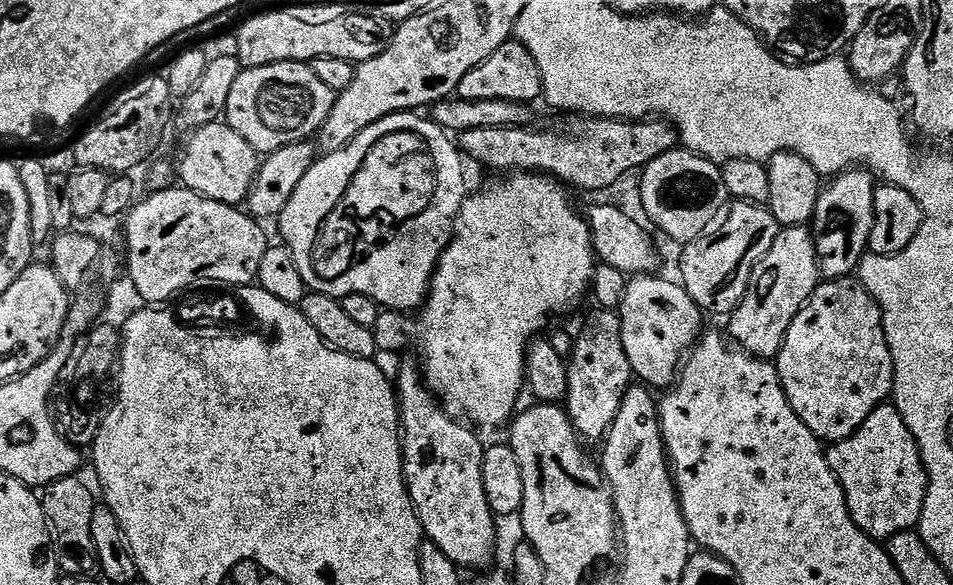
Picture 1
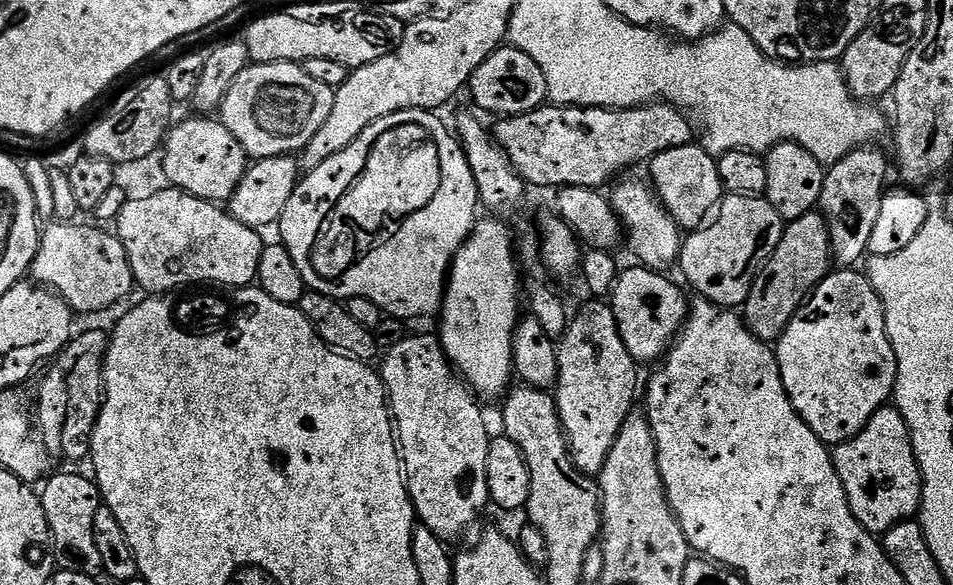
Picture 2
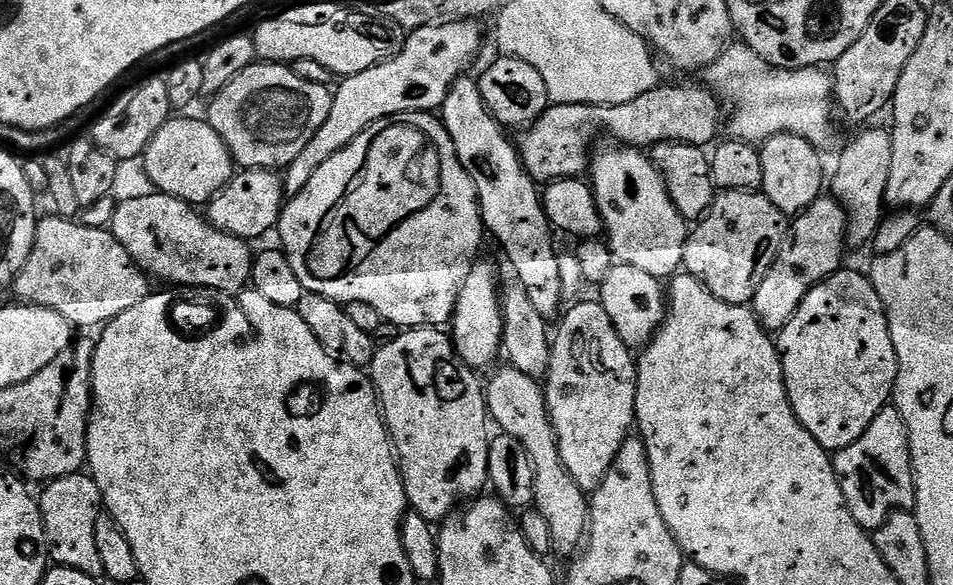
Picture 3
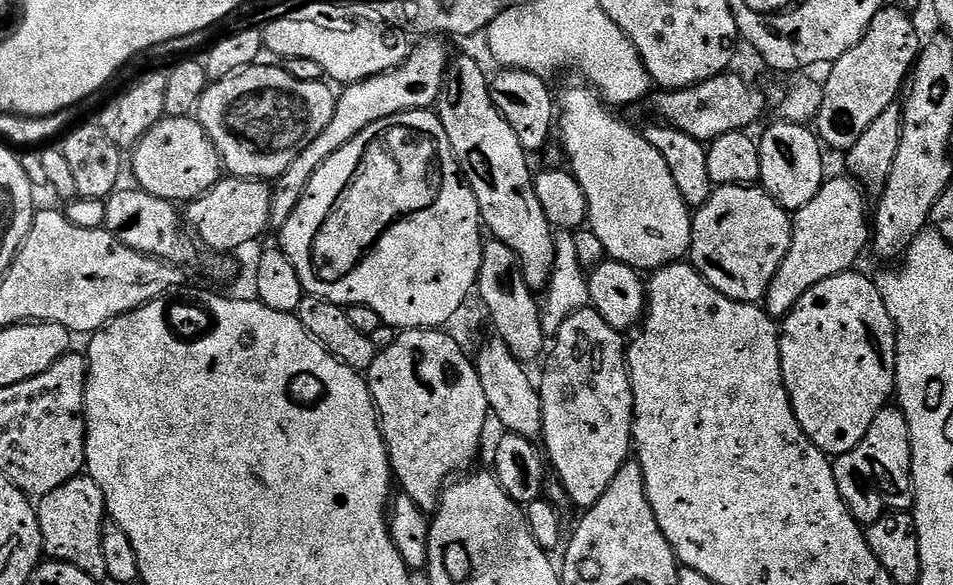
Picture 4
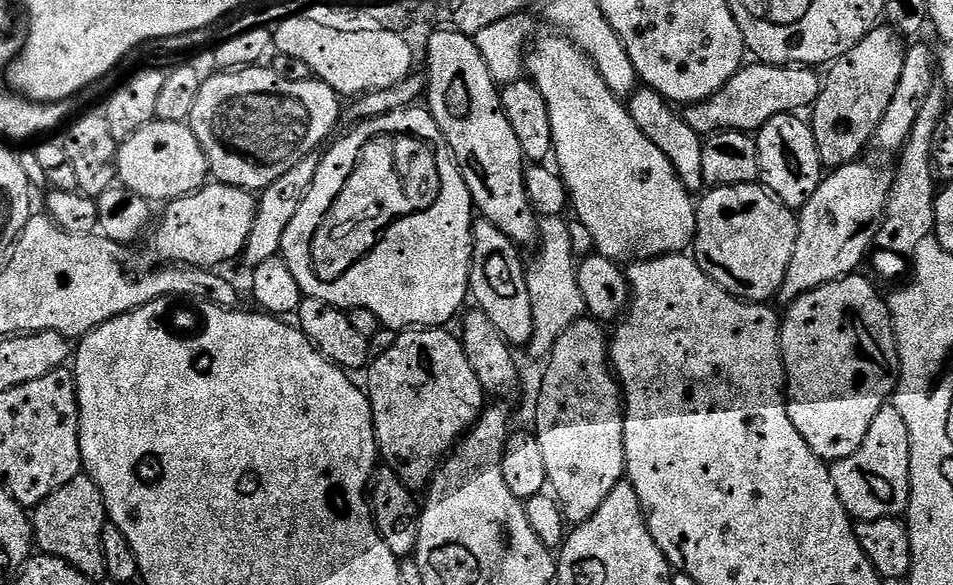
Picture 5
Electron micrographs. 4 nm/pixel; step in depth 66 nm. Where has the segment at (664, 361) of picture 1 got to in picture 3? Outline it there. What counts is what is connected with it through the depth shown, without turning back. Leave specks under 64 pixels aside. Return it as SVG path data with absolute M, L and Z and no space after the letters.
M613 263L610 274L598 285L598 301L609 314L618 337L631 350L643 350L656 337L666 311L666 288L661 281L635 266Z

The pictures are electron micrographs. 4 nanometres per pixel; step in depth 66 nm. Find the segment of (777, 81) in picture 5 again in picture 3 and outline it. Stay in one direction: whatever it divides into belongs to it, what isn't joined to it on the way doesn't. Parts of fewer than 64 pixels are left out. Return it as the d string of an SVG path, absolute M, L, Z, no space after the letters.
M664 82L654 90L646 90L646 94L634 98L634 102L621 104L552 104L530 127L523 129L519 133L520 140L515 141L522 166L540 186L547 186L554 180L583 177L589 171L590 157L594 152L592 136L598 135L600 131L604 131L612 139L609 141L617 145L641 150L651 150L657 144L689 144L695 148L707 149L717 143L721 135L719 132L722 132L722 101L711 88L697 84Z

